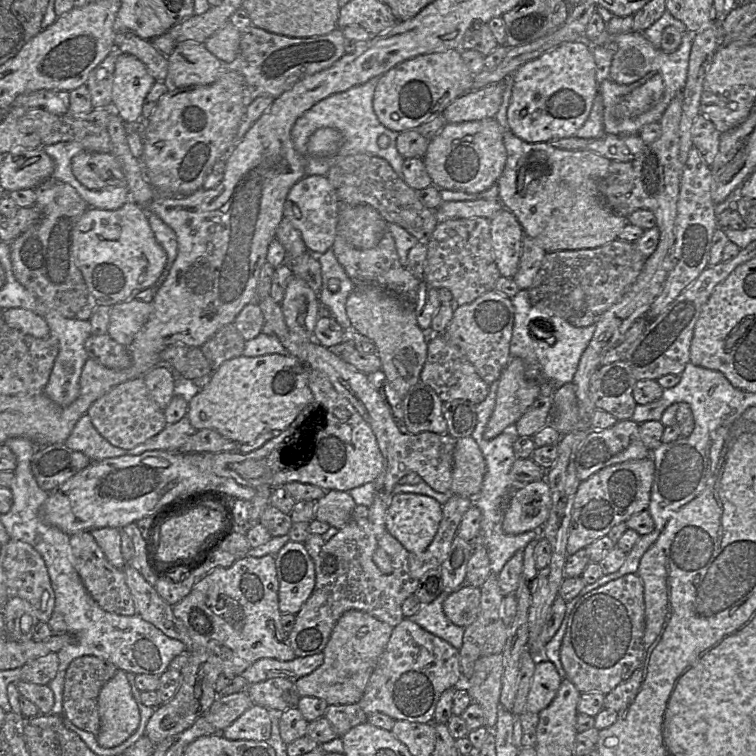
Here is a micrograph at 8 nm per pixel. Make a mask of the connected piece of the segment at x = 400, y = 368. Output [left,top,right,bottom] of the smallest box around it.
[346,285,429,399]

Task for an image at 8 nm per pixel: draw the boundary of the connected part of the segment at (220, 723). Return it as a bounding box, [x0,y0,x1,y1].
[205,691,253,733]

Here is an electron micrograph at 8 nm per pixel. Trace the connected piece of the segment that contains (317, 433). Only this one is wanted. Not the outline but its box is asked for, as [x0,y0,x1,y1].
[187,370,383,492]

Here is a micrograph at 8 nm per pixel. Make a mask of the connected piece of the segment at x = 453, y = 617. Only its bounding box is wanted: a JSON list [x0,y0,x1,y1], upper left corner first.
[443,585,480,628]

